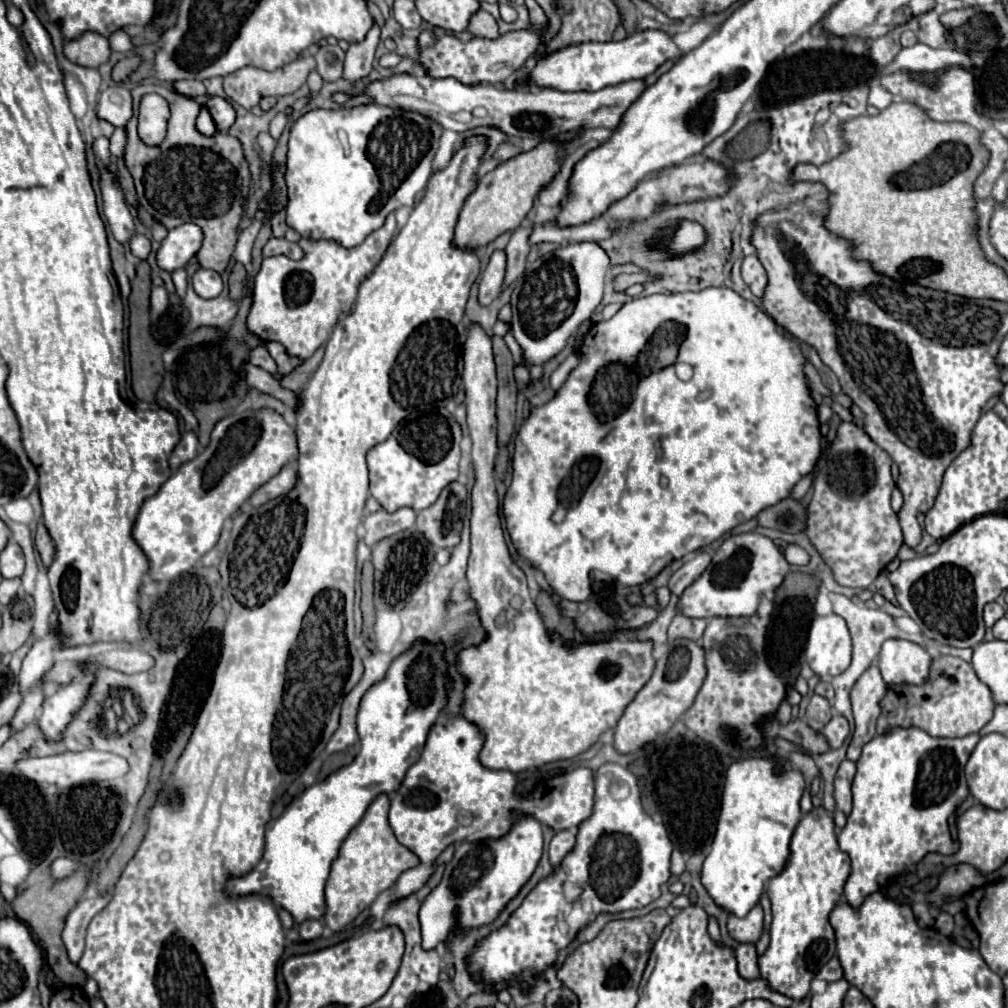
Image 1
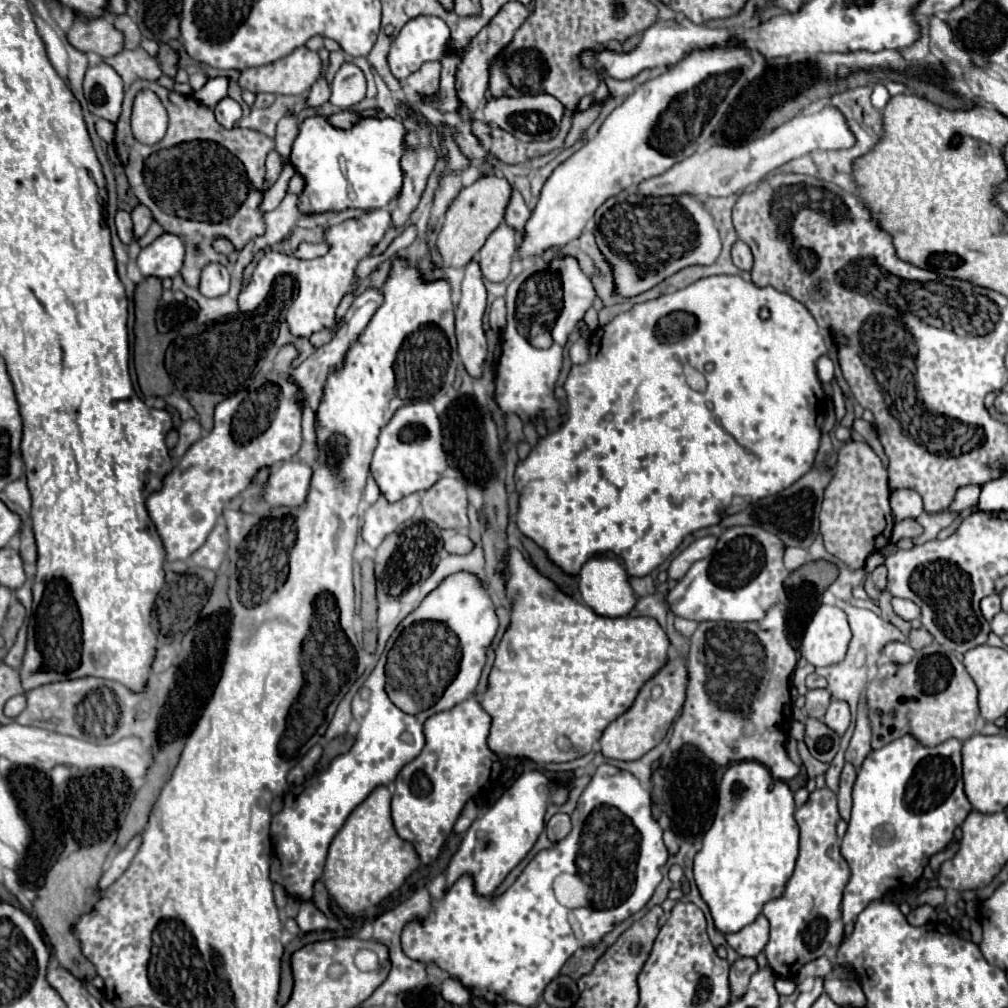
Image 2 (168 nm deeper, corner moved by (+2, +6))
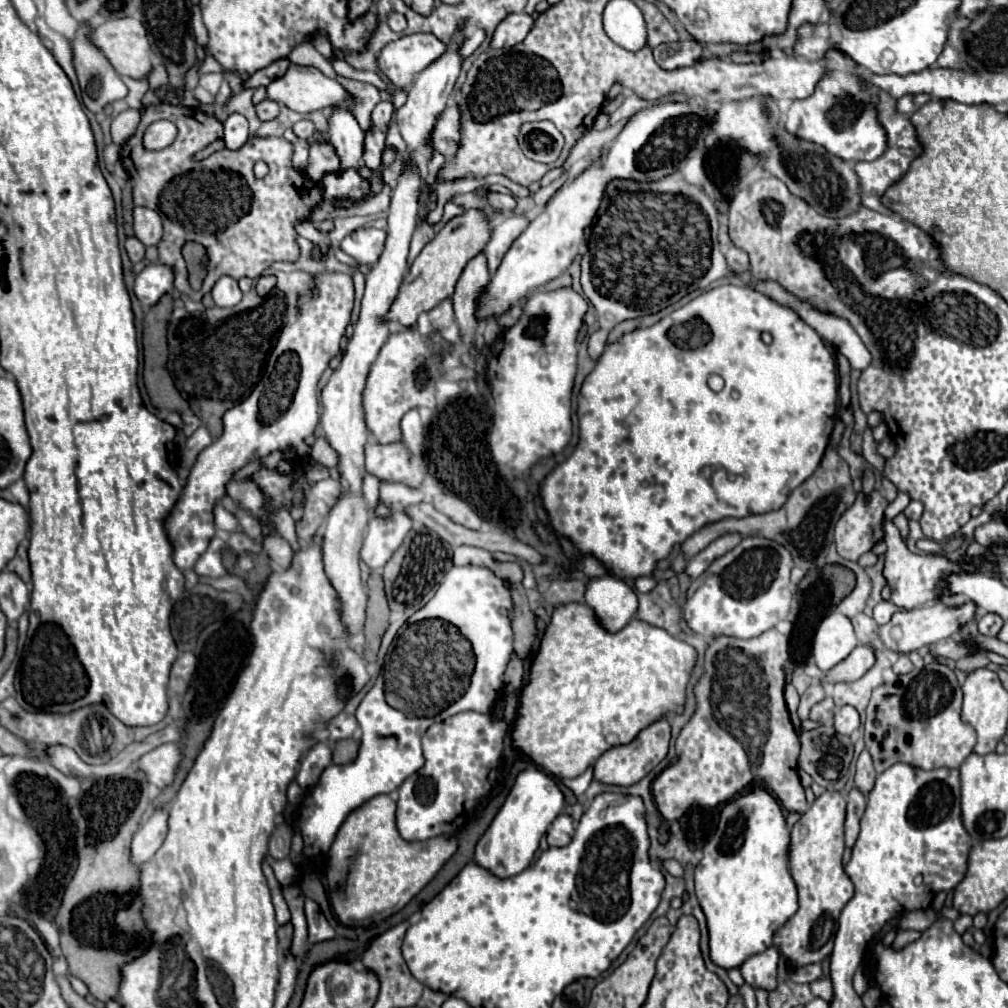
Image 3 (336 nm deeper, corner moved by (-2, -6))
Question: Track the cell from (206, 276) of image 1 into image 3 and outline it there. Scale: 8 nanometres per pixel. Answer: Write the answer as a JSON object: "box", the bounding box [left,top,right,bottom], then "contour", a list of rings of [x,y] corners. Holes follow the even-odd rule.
{"box":[211,276,241,308],"contour":[[[221,276],[221,278],[215,282],[215,286],[213,286],[213,290],[211,290],[211,296],[213,296],[215,306],[231,308],[231,306],[239,304],[239,300],[241,300],[241,290],[239,290],[235,278]]]}

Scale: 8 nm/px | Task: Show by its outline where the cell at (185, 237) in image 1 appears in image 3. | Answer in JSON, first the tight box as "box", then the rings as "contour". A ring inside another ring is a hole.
{"box":[135,262,173,306],"contour":[[[161,262],[149,264],[135,278],[135,296],[143,306],[153,306],[163,294],[173,290],[173,268]]]}

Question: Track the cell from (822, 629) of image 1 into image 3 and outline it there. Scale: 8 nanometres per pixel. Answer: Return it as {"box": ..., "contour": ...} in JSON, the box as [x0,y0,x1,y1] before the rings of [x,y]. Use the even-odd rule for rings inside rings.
{"box":[812,612,857,672],"contour":[[[831,612],[817,628],[812,644],[817,666],[827,672],[843,662],[857,646],[851,620],[839,612]]]}

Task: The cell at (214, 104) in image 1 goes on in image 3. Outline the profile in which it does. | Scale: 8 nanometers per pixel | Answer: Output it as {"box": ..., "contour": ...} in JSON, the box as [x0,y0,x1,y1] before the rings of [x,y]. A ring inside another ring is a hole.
{"box":[223,114,249,150],"contour":[[[229,114],[227,120],[223,122],[223,126],[225,126],[223,140],[225,140],[227,148],[237,150],[237,148],[241,148],[247,142],[247,138],[249,138],[249,126],[245,122],[245,116],[241,116],[241,114]]]}

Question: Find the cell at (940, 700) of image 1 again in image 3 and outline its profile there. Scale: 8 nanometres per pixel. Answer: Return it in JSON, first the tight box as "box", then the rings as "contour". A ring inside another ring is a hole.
{"box":[865,660,977,772],"contour":[[[937,660],[897,676],[893,684],[881,684],[873,690],[865,720],[865,746],[875,770],[883,772],[897,762],[923,770],[941,766],[959,768],[973,752],[977,740],[973,726],[961,718],[961,702],[963,692],[955,672]]]}

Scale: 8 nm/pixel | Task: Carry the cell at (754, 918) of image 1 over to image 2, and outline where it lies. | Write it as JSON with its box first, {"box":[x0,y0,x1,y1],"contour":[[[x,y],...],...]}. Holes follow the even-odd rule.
{"box":[727,914,769,958],"contour":[[[761,914],[753,924],[745,926],[745,930],[737,934],[727,934],[727,944],[745,958],[757,958],[757,954],[763,952],[765,944],[769,942],[769,922]]]}

